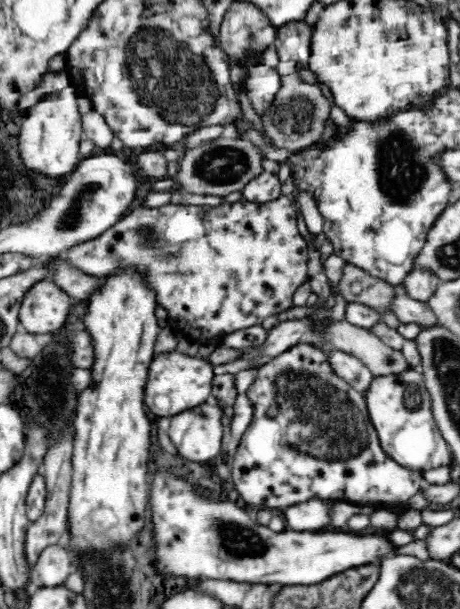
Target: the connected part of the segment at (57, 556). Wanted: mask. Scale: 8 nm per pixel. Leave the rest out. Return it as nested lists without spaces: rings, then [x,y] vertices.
[[[49,546],[31,568],[31,584],[40,588],[58,586],[74,570],[70,554],[62,546]]]

